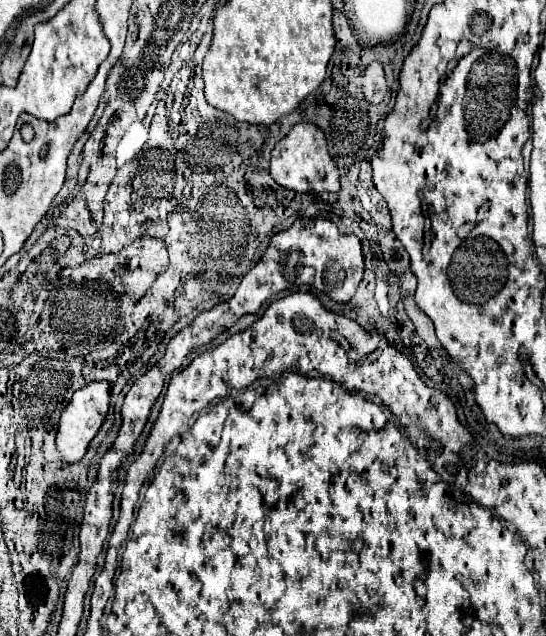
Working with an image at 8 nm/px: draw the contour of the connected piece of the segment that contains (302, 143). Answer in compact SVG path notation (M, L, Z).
M296 123L292 131L282 141L278 141L278 145L272 151L270 175L280 187L300 191L300 193L322 193L322 191L338 193L340 191L338 167L328 155L326 137L312 123Z

